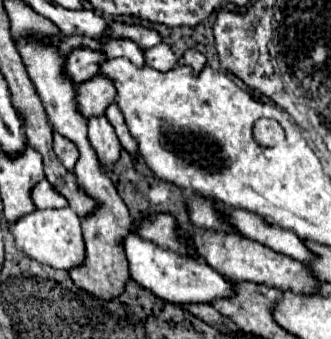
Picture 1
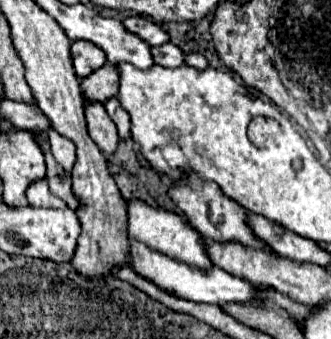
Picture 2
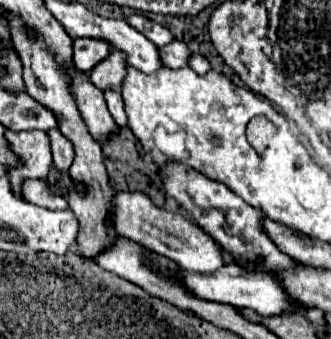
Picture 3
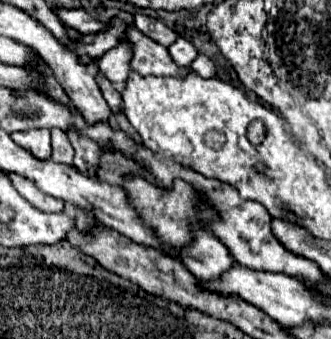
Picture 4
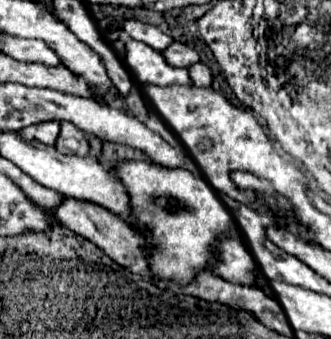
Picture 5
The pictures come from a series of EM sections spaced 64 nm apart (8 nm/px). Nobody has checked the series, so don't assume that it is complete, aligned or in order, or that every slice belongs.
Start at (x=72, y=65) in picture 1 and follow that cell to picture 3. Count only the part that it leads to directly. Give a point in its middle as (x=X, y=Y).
(x=88, y=53)

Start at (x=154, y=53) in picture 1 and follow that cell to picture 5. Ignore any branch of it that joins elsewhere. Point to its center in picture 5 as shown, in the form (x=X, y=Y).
(x=180, y=56)

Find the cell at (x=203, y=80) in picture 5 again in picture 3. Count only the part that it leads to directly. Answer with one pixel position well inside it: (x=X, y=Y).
(x=198, y=62)

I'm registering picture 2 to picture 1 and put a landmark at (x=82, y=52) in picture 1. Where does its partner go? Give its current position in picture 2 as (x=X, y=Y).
(x=82, y=52)

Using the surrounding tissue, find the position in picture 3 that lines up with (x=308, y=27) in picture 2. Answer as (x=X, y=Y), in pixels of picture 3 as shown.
(x=308, y=27)

